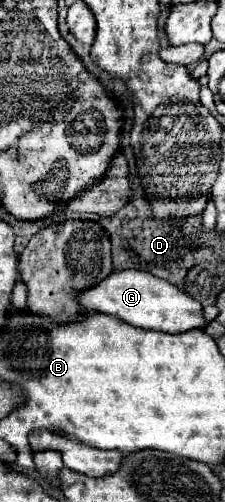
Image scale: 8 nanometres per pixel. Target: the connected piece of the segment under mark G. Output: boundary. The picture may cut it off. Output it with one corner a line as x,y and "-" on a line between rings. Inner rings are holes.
113,271
105,281
101,281
101,285
95,285
89,289
89,293
81,293
81,305
97,313
119,317
129,325
171,335
191,329
205,329
209,325
209,321
203,317
203,305
199,301
173,283
161,281
145,271

